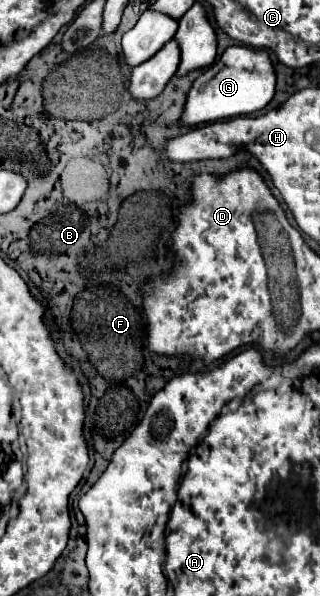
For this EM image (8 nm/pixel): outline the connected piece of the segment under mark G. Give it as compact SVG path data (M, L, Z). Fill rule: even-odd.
M243 45L227 47L225 53L207 67L195 81L185 101L185 109L179 117L181 127L195 127L201 123L213 123L219 119L251 115L261 111L275 93L275 71L271 67L269 55L265 51L257 51Z

